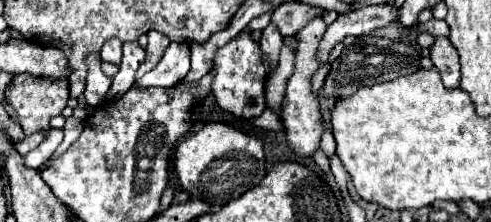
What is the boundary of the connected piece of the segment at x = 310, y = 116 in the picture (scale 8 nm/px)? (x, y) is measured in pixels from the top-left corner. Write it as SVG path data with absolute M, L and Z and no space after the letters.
M315 18L311 20L297 36L299 36L299 46L295 50L297 54L297 62L295 62L295 72L287 84L287 90L285 90L285 102L283 102L283 108L281 108L281 118L283 118L283 124L287 128L287 140L289 140L289 146L301 154L301 156L311 156L317 148L319 148L319 140L321 140L321 134L325 130L323 122L321 122L321 110L319 110L319 98L309 90L309 80L313 76L313 72L317 70L317 64L315 64L315 48L323 36L323 18Z

